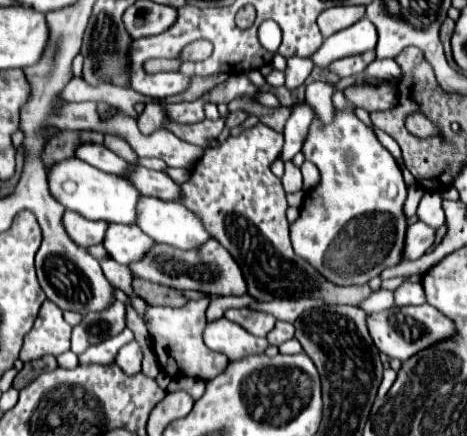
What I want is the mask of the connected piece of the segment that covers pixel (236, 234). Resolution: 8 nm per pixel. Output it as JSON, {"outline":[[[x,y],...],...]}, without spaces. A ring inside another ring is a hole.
{"outline":[[[256,123],[252,129],[246,129],[236,137],[230,135],[218,149],[204,151],[204,155],[196,161],[190,179],[180,185],[180,203],[192,209],[198,219],[202,219],[204,229],[232,253],[246,277],[248,293],[258,301],[272,301],[276,297],[322,297],[330,303],[358,305],[364,297],[372,293],[368,285],[336,287],[330,281],[324,281],[324,277],[312,265],[308,265],[292,251],[286,219],[286,193],[280,179],[270,171],[270,165],[278,159],[282,151],[282,141],[282,133],[272,131],[262,123]]]}

